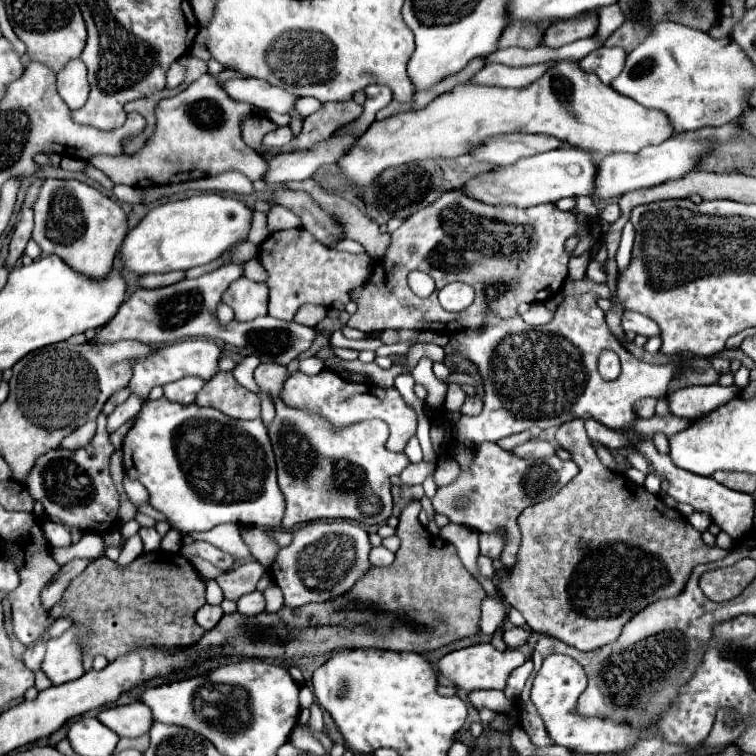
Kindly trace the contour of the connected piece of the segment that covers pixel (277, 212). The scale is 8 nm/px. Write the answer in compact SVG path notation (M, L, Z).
M272 205L267 216L269 234L280 230L300 227L300 219L290 210L279 205Z

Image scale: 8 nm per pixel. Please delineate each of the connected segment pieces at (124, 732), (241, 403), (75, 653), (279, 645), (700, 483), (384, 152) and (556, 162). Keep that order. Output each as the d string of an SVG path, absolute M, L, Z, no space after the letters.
M131 703L121 707L109 707L99 711L97 719L107 725L111 731L115 731L119 737L139 737L149 731L153 717L151 709L143 703Z
M217 373L211 381L207 381L195 403L215 407L233 419L249 421L261 417L261 397L241 387L231 373Z
M75 627L67 629L61 637L47 641L47 655L41 669L53 681L53 685L79 679L85 673L79 645L75 641Z
M411 501L403 507L397 527L397 537L401 539L401 547L395 553L395 561L387 567L371 567L363 579L359 579L353 589L349 589L343 597L335 597L335 601L307 603L299 609L291 609L283 605L279 611L257 613L255 617L247 617L243 613L229 613L219 619L215 629L207 631L195 645L195 651L205 651L207 655L219 657L317 657L325 655L337 647L377 647L377 649L393 649L393 651L435 651L447 643L457 639L473 637L479 633L481 621L481 603L487 593L481 583L463 567L457 549L425 531L419 523L421 503Z
M641 439L635 449L639 449L649 463L655 467L655 473L667 481L671 481L669 487L669 495L673 499L677 499L679 503L689 503L695 511L705 511L711 515L713 523L717 523L721 527L721 531L725 531L727 535L731 535L735 541L741 539L751 527L753 527L753 505L755 505L755 497L749 493L739 493L733 489L727 489L723 485L719 485L713 477L701 477L689 471L683 471L679 467L675 467L669 459L669 455L659 455L657 449L653 447L651 439Z
M563 59L557 61L545 75L541 75L537 81L533 81L527 87L521 89L509 89L509 87L489 87L489 85L475 85L471 81L455 85L449 93L443 93L435 97L425 109L421 111L407 111L391 115L383 121L375 121L359 139L357 143L347 151L347 155L339 157L337 167L339 175L355 185L371 185L383 169L405 165L411 161L425 161L425 159L439 159L439 157L459 157L469 153L471 149L479 147L487 137L503 135L503 133L545 133L553 135L561 141L567 141L571 145L579 145L583 149L595 151L599 157L625 151L625 153L637 153L647 145L659 145L665 139L673 135L673 127L667 123L667 117L659 111L645 109L637 101L619 95L609 85L603 85L599 77L593 73L583 73L579 67L579 61L575 59Z
M563 147L563 149L539 153L533 157L523 157L511 165L479 173L471 177L461 189L467 197L475 201L483 201L489 205L515 205L523 209L523 207L533 207L541 203L555 203L563 197L591 195L595 171L597 171L595 157L579 149Z

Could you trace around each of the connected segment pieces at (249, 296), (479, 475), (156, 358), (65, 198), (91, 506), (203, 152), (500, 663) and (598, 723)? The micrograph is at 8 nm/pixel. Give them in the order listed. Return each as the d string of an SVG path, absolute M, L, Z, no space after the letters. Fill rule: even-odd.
M241 277L229 285L221 297L221 303L235 311L237 321L253 321L255 317L267 315L267 297L269 289L265 283Z
M483 443L475 449L475 461L469 471L461 471L455 483L437 489L437 495L433 497L433 509L449 517L449 521L467 525L475 531L489 533L495 529L505 529L507 545L503 549L503 563L513 567L520 547L517 517L521 509L553 497L569 481L571 477L565 477L565 471L555 471L549 467L549 459L519 459L495 443ZM463 501L467 501L467 505L461 505Z
M183 339L183 341L173 343L169 347L161 347L153 353L149 353L147 357L133 359L131 361L133 377L131 377L127 387L131 389L131 395L143 397L143 401L147 401L151 389L157 387L157 385L167 385L167 383L177 381L177 379L187 377L187 375L197 375L197 377L203 377L203 379L211 379L217 373L219 355L221 355L221 349L211 339Z
M45 179L33 205L33 213L33 241L43 249L43 253L61 257L69 267L89 279L101 281L109 275L115 253L129 229L127 215L117 201L75 179Z
M99 415L97 435L93 437L93 441L77 451L55 449L41 455L25 481L27 489L31 497L43 505L45 515L55 523L99 535L109 533L111 529L119 529L121 495L109 473L109 459L113 453L115 447L109 441L109 433L105 429L105 415Z
M207 73L193 81L179 95L159 101L155 107L155 133L145 141L141 151L135 155L95 155L89 159L89 163L101 169L113 183L131 187L181 183L189 179L219 175L231 169L241 171L251 181L261 179L267 171L267 163L241 139L241 121L249 113L253 113L251 105L233 101Z
M471 645L465 649L457 649L447 653L439 661L439 673L451 679L459 689L463 691L473 691L473 689L503 689L509 673L525 663L525 655L521 649L505 649L497 651L493 645Z
M549 655L541 669L535 675L533 689L531 689L531 701L539 709L547 733L555 745L567 747L575 753L621 753L627 745L631 745L637 737L643 737L643 733L637 733L629 725L617 725L609 719L597 719L597 717L579 717L575 715L575 703L577 697L585 691L585 671L583 667L567 657L567 655Z

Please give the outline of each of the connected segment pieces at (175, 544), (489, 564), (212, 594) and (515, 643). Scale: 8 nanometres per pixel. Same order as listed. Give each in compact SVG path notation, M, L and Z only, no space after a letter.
M169 529L167 535L163 535L161 539L161 549L169 551L169 553L179 553L181 549L181 533L175 529Z
M479 555L479 557L477 557L477 569L479 569L479 573L481 573L485 579L491 579L491 581L497 579L497 573L495 573L495 567L493 567L493 561L491 561L489 557Z
M203 577L201 579L205 581L205 587L207 587L207 603L213 603L213 605L219 605L223 601L223 593L219 589L219 585L215 583L215 579L209 579L209 577Z
M511 627L503 633L503 641L507 647L521 647L527 643L529 637L531 637L531 631L523 627Z

